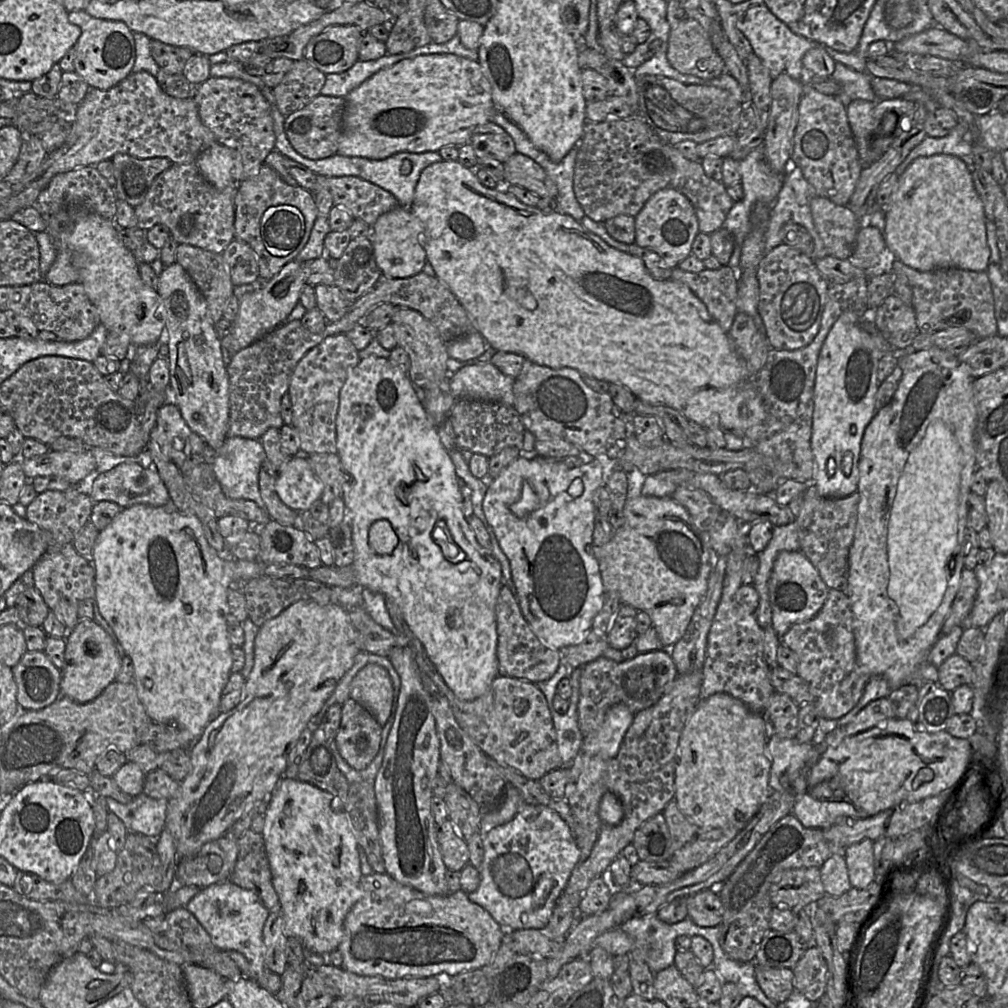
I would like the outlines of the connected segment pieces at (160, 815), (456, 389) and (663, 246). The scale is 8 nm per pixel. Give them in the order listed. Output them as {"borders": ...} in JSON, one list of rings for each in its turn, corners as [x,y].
{"borders":[[[[141,793],[128,804],[106,797],[109,812],[116,814],[129,832],[157,839],[165,827],[168,800],[154,799]]],[[[492,363],[467,365],[449,374],[449,388],[456,399],[476,398],[511,406],[514,381]]],[[[670,186],[655,192],[635,216],[635,243],[656,252],[661,257],[663,265],[670,269],[676,268],[692,254],[692,243],[699,232],[698,219],[692,203],[685,195]]]]}

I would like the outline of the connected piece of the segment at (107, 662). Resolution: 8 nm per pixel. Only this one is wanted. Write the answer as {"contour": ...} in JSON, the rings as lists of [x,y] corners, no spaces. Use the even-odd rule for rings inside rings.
{"contour":[[[79,619],[76,626],[68,631],[65,640],[65,666],[60,682],[61,696],[69,697],[81,704],[90,702],[116,680],[121,670],[122,657],[117,652],[110,635],[94,619]]]}

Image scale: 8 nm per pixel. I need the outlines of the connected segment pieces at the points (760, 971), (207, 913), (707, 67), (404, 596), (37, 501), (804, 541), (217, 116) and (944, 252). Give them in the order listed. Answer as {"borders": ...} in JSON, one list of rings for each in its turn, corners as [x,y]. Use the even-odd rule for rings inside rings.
{"borders":[[[[755,966],[758,985],[765,995],[777,1004],[786,1001],[793,992],[793,976],[791,968]]],[[[230,881],[216,883],[201,889],[186,908],[207,931],[217,948],[240,952],[256,973],[262,973],[267,969],[264,962],[263,927],[269,911],[254,892]]],[[[684,18],[676,28],[671,29],[667,58],[671,66],[680,73],[704,80],[715,79],[727,72],[724,61],[716,52],[709,34],[692,18]]],[[[370,355],[350,371],[339,398],[337,454],[347,473],[343,499],[352,531],[354,560],[345,567],[321,565],[309,569],[309,578],[329,587],[367,588],[392,598],[446,685],[460,700],[475,700],[499,675],[495,606],[503,586],[501,565],[491,551],[479,545],[463,513],[455,466],[416,395],[408,371],[394,366],[388,358]],[[380,519],[388,520],[398,536],[397,546],[387,555],[378,555],[369,546],[370,527]],[[438,520],[445,522],[447,532],[437,531]]],[[[71,486],[65,491],[47,490],[37,494],[34,500],[26,506],[25,519],[44,530],[50,531],[54,536],[54,545],[51,549],[60,549],[73,543],[83,526],[90,522],[93,505],[94,502],[89,495],[80,492],[77,486]]],[[[808,484],[803,494],[801,511],[795,518],[800,551],[818,571],[829,589],[840,589],[846,593],[849,551],[855,533],[859,494],[847,497],[827,498],[819,495],[814,484]]],[[[211,76],[194,87],[192,96],[198,105],[201,121],[213,132],[216,140],[240,155],[243,164],[241,181],[257,175],[268,154],[275,149],[276,141],[271,106],[258,87],[236,78]]],[[[938,154],[915,159],[899,177],[897,188],[884,208],[884,215],[884,238],[890,258],[894,257],[920,272],[948,268],[987,271],[990,249],[984,204],[975,189],[971,170],[958,157]]]]}

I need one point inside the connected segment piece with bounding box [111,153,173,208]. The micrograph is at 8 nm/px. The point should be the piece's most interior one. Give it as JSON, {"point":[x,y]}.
{"point":[134,176]}

